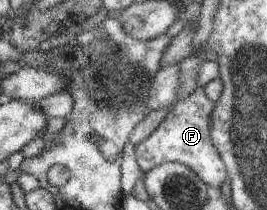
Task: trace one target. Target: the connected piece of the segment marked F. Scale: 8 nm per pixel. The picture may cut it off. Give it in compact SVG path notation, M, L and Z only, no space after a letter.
M202 86L188 99L177 103L160 128L137 146L140 167L148 173L161 164L183 162L195 170L208 185L221 188L229 178L229 171L223 155L212 139L212 113L215 113L216 105L218 102L208 97Z

